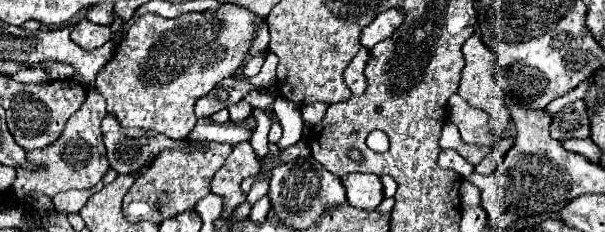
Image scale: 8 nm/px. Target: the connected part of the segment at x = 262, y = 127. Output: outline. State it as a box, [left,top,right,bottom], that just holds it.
[249,109,271,159]

